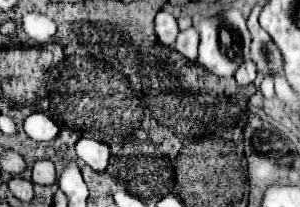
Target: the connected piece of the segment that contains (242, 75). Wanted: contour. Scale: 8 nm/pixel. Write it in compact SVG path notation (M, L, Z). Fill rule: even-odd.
M250 59L244 61L242 67L238 67L234 77L236 77L238 85L250 85L250 83L254 83L254 79L256 79L256 65Z

